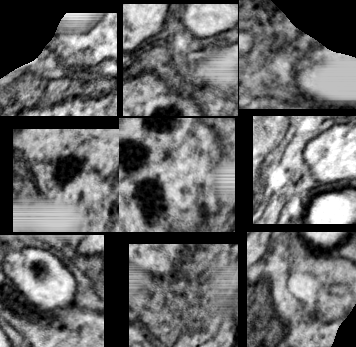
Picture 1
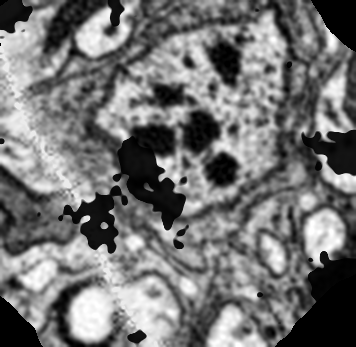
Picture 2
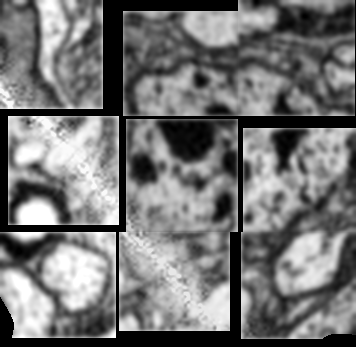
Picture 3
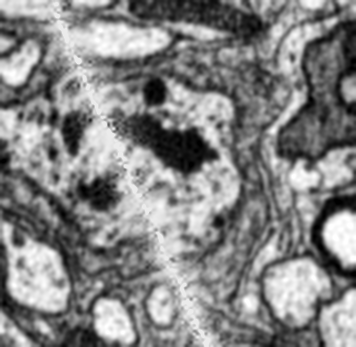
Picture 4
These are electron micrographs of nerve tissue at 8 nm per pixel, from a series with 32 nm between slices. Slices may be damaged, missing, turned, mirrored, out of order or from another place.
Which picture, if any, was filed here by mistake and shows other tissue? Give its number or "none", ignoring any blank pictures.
none

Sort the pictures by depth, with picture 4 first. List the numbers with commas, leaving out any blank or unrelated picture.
4, 3, 2, 1

